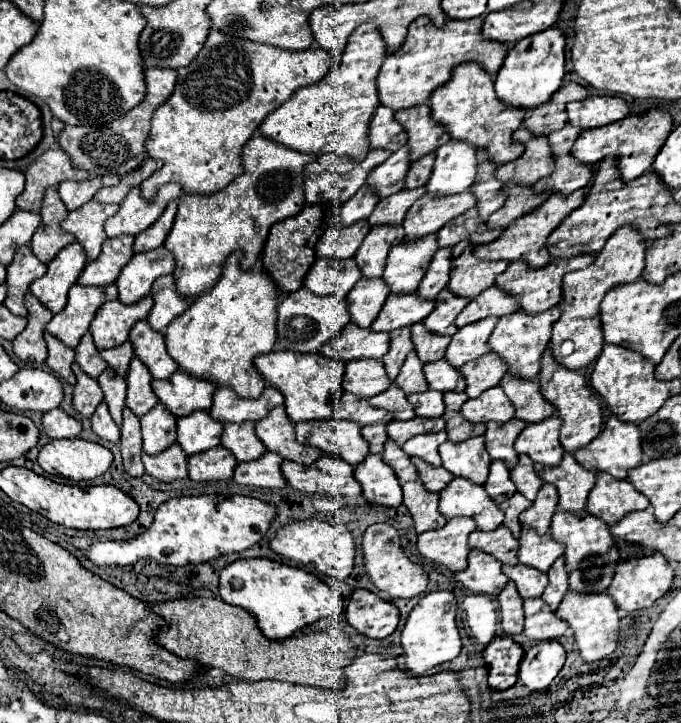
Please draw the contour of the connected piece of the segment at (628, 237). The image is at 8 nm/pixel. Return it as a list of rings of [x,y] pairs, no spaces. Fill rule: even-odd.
[[[622,226],[616,230],[610,240],[606,242],[604,250],[596,256],[596,260],[588,266],[564,276],[564,298],[558,304],[562,310],[560,320],[554,324],[550,350],[554,358],[568,370],[582,370],[588,368],[598,356],[604,346],[602,326],[600,326],[600,302],[608,290],[618,284],[634,282],[642,276],[644,270],[644,256],[646,256],[646,238],[636,232],[634,226]]]

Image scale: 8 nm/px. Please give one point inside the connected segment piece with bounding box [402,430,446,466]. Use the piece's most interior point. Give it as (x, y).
(426, 446)

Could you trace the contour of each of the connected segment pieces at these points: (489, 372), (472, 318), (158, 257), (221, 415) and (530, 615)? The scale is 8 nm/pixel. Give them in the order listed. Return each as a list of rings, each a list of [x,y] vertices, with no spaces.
[[[492,352],[478,360],[466,362],[460,372],[466,378],[466,394],[470,398],[478,398],[484,390],[500,384],[500,378],[508,372],[508,366],[498,354]]]
[[[492,286],[488,290],[484,290],[478,298],[470,300],[468,306],[462,310],[462,314],[456,318],[458,328],[466,326],[466,324],[474,324],[482,318],[488,316],[506,316],[520,310],[520,304],[516,302],[516,298],[510,298],[510,294],[504,294],[504,290]]]
[[[164,246],[154,248],[152,252],[140,252],[134,254],[132,260],[122,268],[116,286],[120,292],[120,300],[124,304],[134,304],[146,294],[150,294],[152,282],[162,276],[170,274],[174,270],[174,258],[168,254]]]
[[[218,386],[210,414],[220,422],[246,422],[246,420],[258,422],[266,418],[268,412],[282,402],[284,396],[274,386],[264,388],[260,398],[248,398],[248,400],[236,398],[236,394],[228,390],[228,386]]]
[[[542,598],[524,600],[524,612],[526,612],[524,634],[536,642],[556,640],[564,636],[568,628],[568,624],[560,620]]]

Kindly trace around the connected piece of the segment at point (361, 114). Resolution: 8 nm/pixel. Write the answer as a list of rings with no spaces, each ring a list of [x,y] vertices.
[[[372,22],[358,26],[348,40],[340,66],[328,70],[320,82],[296,90],[288,102],[270,112],[260,126],[260,134],[298,152],[348,154],[360,162],[370,150],[368,128],[380,106],[376,76],[386,56],[388,50],[384,38],[380,38],[380,30]]]

